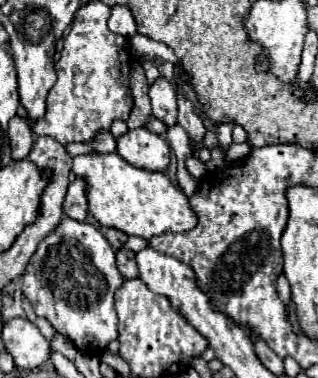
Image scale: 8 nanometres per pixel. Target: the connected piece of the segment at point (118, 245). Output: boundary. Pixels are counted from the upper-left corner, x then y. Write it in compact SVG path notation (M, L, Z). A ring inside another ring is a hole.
M108 229L106 239L108 239L108 243L118 251L118 249L122 249L122 245L126 243L128 235L126 235L126 233L122 233L122 231L118 231L118 229Z

